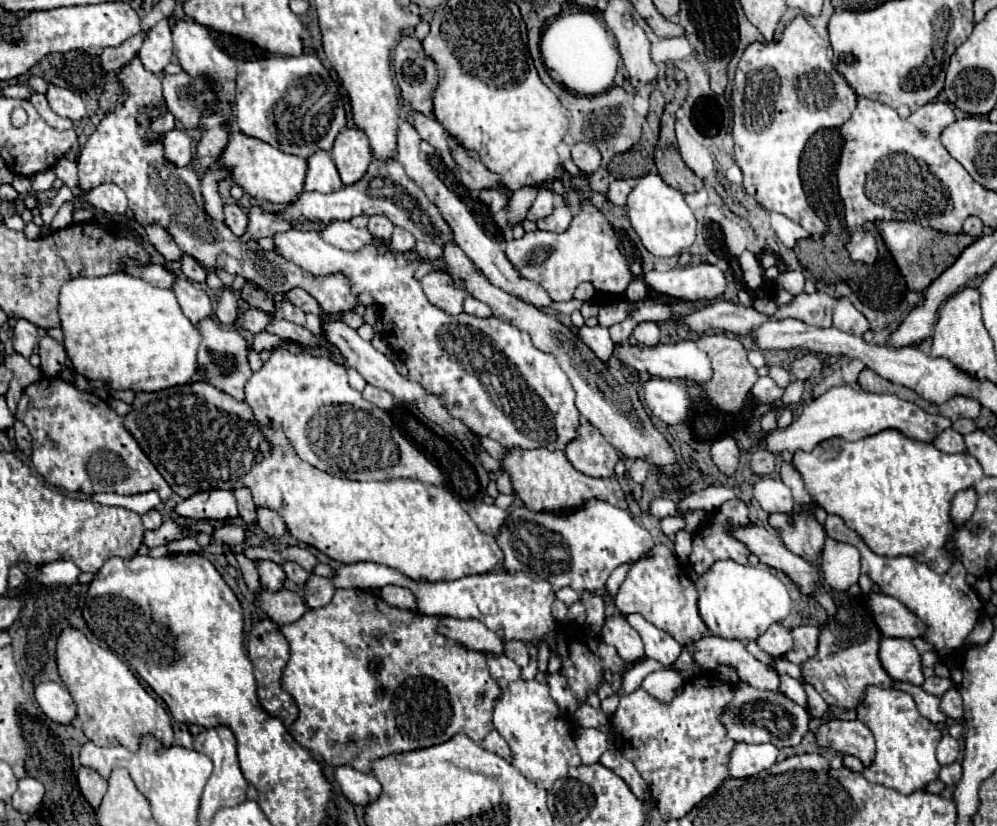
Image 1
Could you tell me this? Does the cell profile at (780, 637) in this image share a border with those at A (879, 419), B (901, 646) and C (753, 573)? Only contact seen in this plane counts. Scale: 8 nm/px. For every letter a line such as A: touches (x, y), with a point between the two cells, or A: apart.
A: apart
B: apart
C: touches (767, 629)

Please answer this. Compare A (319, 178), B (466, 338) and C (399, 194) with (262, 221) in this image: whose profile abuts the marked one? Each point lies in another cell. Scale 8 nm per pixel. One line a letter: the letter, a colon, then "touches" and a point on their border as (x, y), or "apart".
A: apart
B: touches (279, 231)
C: touches (281, 220)

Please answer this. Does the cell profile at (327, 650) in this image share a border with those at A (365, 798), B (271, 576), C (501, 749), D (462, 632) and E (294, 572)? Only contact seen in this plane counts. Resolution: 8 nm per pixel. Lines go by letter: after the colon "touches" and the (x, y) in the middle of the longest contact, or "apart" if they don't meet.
A: touches (353, 768)
B: apart
C: touches (486, 734)
D: touches (455, 640)
E: apart

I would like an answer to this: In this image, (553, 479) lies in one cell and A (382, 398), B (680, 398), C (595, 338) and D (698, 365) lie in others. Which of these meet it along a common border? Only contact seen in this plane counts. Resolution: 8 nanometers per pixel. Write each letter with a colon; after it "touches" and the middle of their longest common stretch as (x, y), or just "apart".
A: apart
B: apart
C: apart
D: apart

